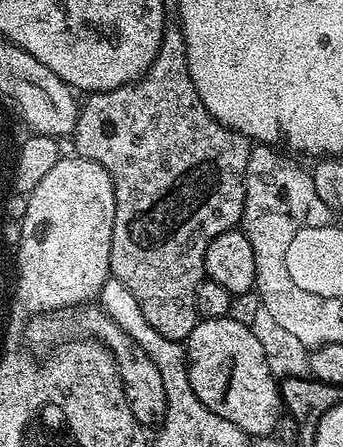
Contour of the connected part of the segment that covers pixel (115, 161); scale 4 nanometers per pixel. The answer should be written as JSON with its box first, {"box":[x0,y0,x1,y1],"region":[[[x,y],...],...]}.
{"box":[73,25,252,341],"region":[[[175,25],[168,26],[164,32],[159,57],[142,79],[136,79],[135,82],[126,83],[125,86],[112,91],[96,91],[88,94],[84,99],[87,100],[82,100],[79,120],[75,123],[73,132],[75,147],[79,150],[76,152],[82,158],[105,168],[111,174],[115,186],[115,233],[118,238],[114,240],[111,253],[111,274],[122,281],[125,289],[133,293],[133,297],[137,297],[137,305],[141,305],[141,313],[145,313],[145,321],[149,321],[149,325],[153,325],[153,329],[157,329],[161,337],[172,341],[185,341],[193,333],[195,324],[201,318],[197,309],[197,289],[203,284],[205,278],[205,255],[209,245],[221,233],[238,228],[243,218],[247,200],[247,162],[251,156],[252,140],[246,135],[237,133],[231,127],[218,123],[209,113],[209,109],[205,109],[195,88],[195,82],[191,80],[191,70],[187,68],[187,49],[183,45],[182,30]]]}

